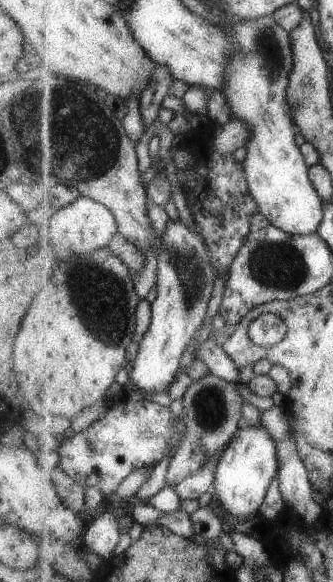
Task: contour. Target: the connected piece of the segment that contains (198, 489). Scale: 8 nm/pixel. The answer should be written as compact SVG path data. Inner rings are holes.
M213 455L197 473L186 477L183 481L173 485L177 495L183 500L199 499L203 493L209 491L209 487L214 485L218 461L222 455Z

